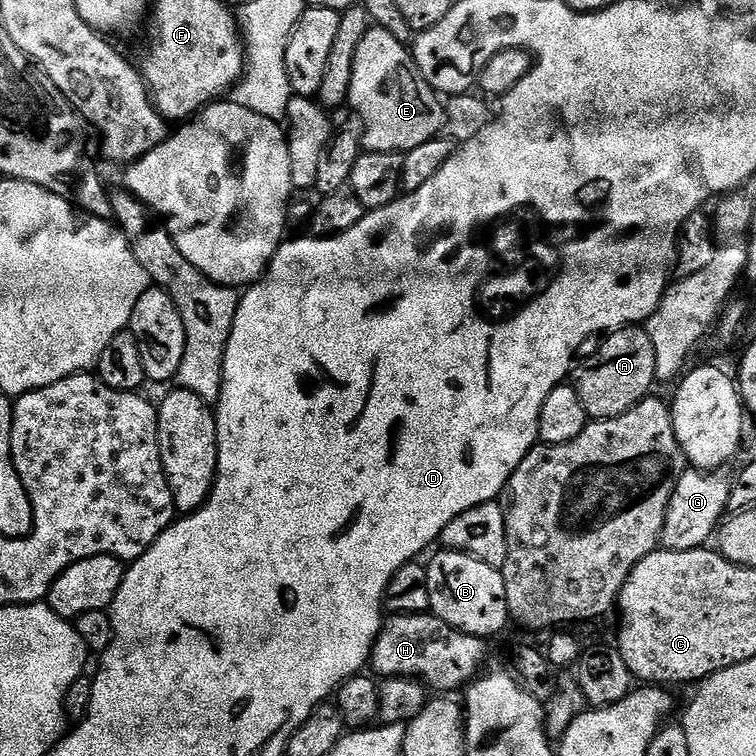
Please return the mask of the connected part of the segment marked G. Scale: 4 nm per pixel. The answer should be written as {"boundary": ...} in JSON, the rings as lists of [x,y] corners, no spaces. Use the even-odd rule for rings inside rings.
{"boundary":[[[689,467],[678,478],[670,504],[666,506],[666,518],[662,522],[660,544],[670,550],[694,550],[705,547],[715,537],[728,512],[733,477],[723,476],[720,470],[701,470]]]}

